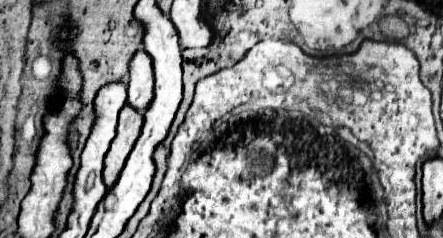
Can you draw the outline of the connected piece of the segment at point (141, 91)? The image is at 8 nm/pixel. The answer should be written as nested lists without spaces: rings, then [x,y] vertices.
[[[138,50],[130,62],[130,80],[128,80],[128,100],[138,112],[144,114],[154,96],[154,74],[152,58],[146,50]]]

